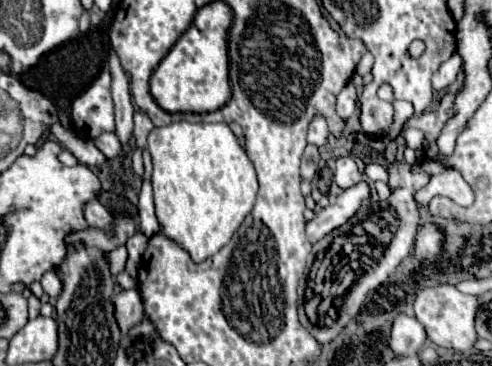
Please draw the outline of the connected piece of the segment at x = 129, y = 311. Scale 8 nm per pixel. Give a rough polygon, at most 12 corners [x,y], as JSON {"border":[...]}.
{"border":[[138,289],[112,297],[122,333],[142,319]]}

